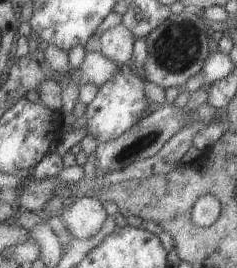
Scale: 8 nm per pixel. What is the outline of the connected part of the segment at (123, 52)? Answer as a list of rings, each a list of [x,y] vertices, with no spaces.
[[[116,25],[106,29],[100,39],[100,52],[104,57],[116,61],[116,65],[123,67],[132,58],[134,35],[124,27],[124,25]]]

